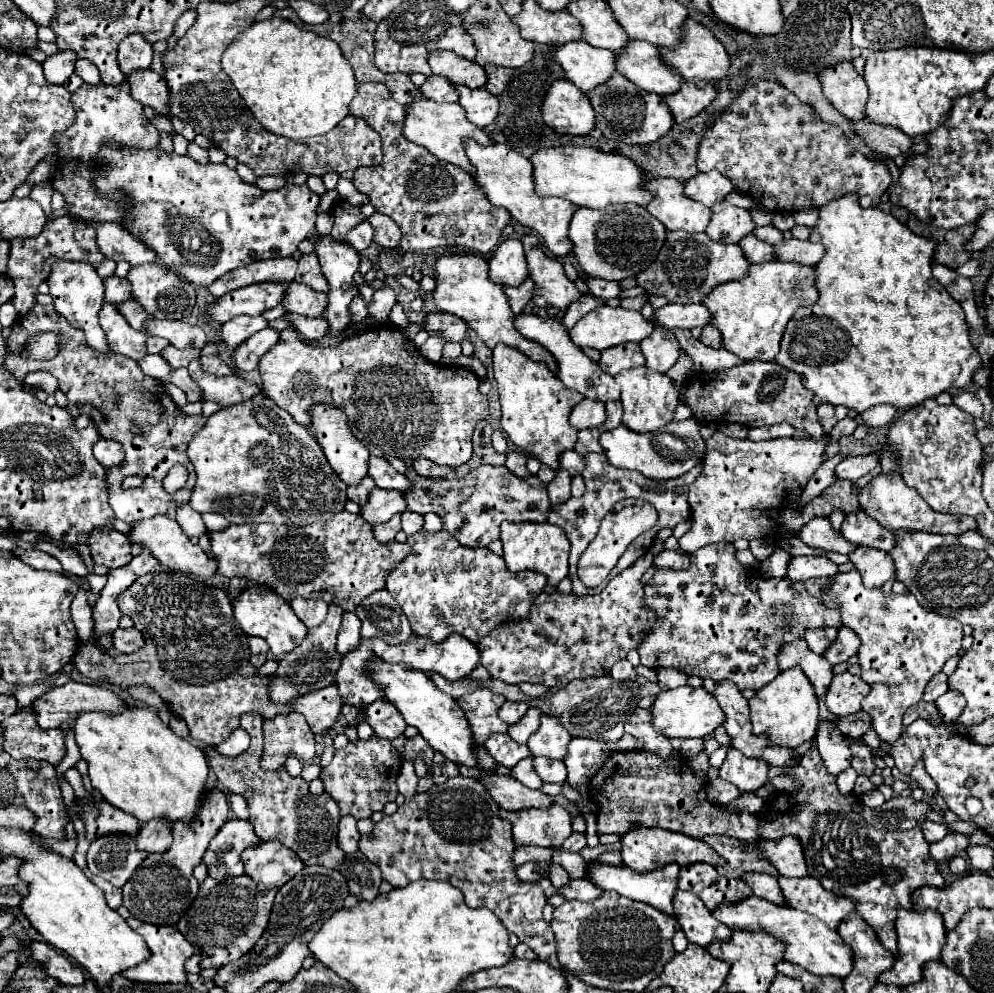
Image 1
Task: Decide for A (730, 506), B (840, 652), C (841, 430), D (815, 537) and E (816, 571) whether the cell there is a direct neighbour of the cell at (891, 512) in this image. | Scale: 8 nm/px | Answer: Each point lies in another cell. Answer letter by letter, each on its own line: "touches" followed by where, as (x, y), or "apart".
A: touches (859, 501)
B: apart
C: apart
D: apart
E: apart

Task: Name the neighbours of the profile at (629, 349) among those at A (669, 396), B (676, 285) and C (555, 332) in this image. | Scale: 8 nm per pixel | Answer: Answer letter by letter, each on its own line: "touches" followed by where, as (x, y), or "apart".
A: touches (628, 368)
B: apart
C: touches (604, 371)

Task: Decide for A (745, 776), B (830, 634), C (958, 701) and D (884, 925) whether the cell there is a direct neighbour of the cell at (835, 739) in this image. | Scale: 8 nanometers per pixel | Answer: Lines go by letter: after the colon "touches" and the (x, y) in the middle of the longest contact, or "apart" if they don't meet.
A: apart
B: apart
C: apart
D: touches (824, 765)

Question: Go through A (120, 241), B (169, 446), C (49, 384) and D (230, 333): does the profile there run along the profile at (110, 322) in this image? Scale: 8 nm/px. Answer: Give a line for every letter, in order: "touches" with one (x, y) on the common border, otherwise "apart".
A: apart
B: touches (123, 355)
C: apart
D: apart

